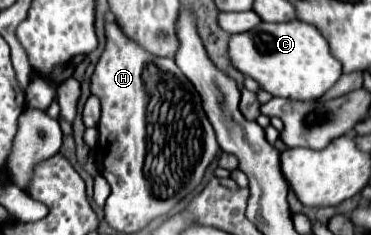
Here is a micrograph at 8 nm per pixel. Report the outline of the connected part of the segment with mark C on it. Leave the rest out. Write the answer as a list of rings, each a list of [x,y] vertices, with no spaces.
[[[299,19],[287,23],[261,23],[249,33],[231,35],[229,57],[241,73],[259,81],[265,91],[285,99],[319,99],[343,75],[343,65],[331,55],[327,39],[313,25]]]

